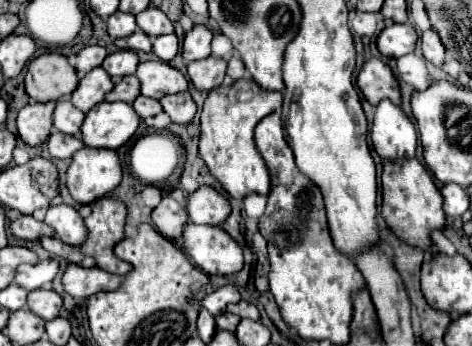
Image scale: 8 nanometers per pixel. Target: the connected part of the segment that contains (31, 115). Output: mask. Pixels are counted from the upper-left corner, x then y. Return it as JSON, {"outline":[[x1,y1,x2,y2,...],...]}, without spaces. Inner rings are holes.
{"outline":[[29,101,17,115,17,129,21,139,35,147,35,145,43,145,49,139,51,127,53,127,53,109,55,103,37,103,37,101]]}

